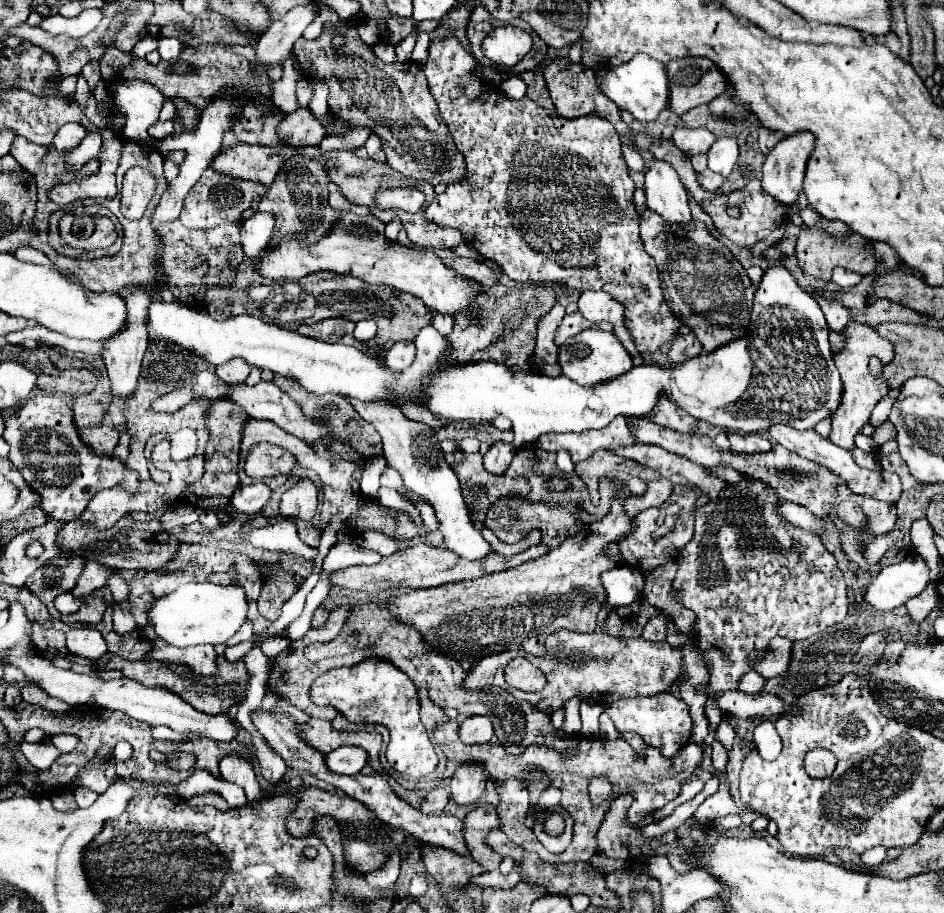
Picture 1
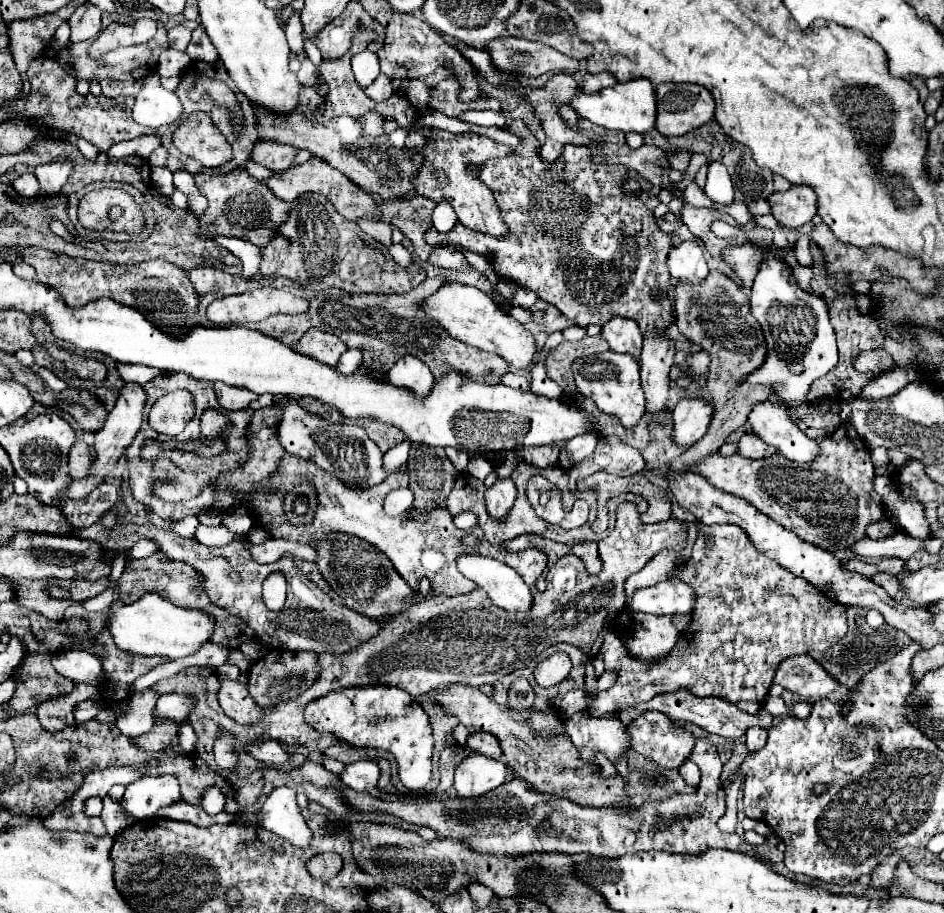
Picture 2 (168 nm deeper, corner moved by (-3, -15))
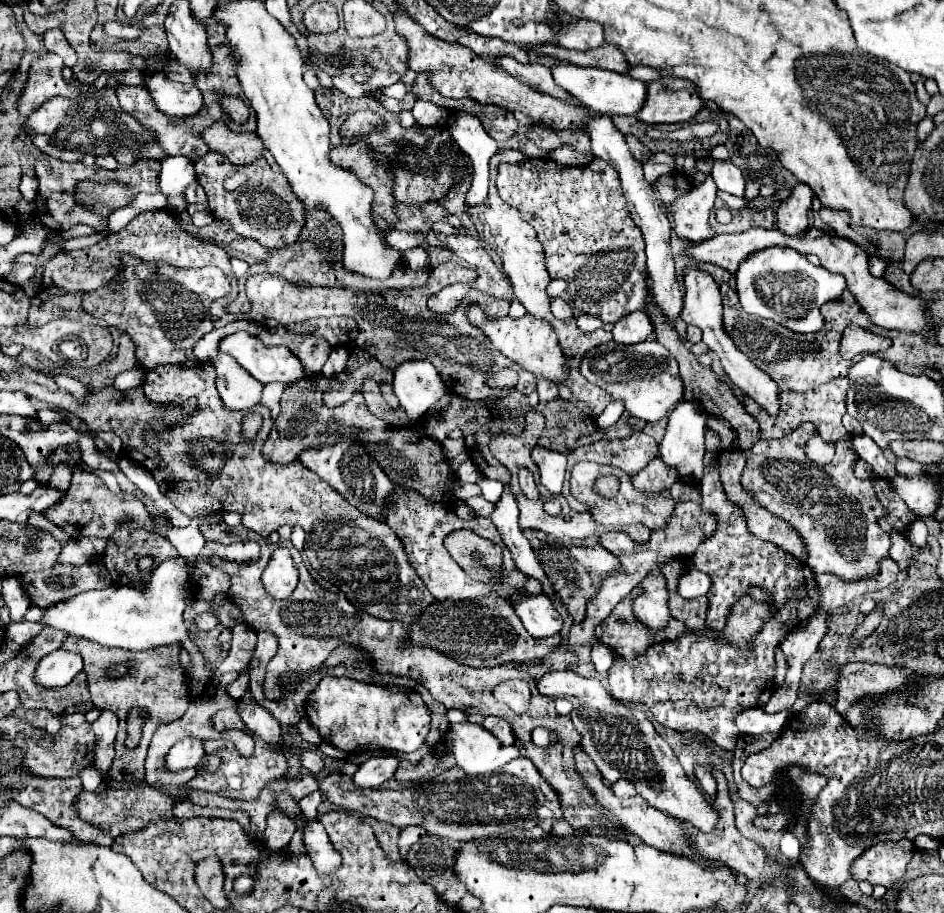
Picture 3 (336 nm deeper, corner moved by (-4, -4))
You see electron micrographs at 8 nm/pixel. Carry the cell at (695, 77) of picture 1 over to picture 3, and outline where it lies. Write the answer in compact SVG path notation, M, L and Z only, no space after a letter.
M664 77L662 81L648 83L644 107L636 117L650 125L682 123L692 119L702 109L702 105L704 103L700 95L690 81Z

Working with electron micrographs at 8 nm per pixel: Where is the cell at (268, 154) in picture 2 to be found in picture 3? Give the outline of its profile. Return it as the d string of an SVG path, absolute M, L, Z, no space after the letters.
M216 121L202 131L202 141L210 147L210 151L218 151L234 165L250 165L262 155L260 137L256 133L234 133L228 129L224 121Z

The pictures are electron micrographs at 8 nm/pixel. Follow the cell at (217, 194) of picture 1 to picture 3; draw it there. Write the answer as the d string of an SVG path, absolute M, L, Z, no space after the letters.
M210 151L204 157L196 159L196 177L198 177L198 183L206 191L212 215L216 215L218 219L230 221L238 235L256 239L260 245L268 249L280 249L286 245L294 245L300 239L300 231L304 229L306 209L304 205L290 205L290 203L300 203L300 201L296 201L292 189L288 189L286 177L282 173L274 173L270 169L270 163L264 157L260 157L256 159L256 163L250 163L246 167L248 183L240 187L238 191L228 193L224 191L222 183L232 171L240 171L240 167L226 161L222 153Z

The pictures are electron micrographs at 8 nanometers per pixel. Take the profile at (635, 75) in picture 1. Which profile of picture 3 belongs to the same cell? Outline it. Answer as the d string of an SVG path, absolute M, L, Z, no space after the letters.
M556 63L550 67L552 77L556 85L560 85L566 93L570 93L574 99L584 103L588 109L594 109L598 113L608 113L608 115L636 115L640 107L644 105L644 95L646 95L646 83L622 75L616 71L606 71L598 67L578 67L572 63Z

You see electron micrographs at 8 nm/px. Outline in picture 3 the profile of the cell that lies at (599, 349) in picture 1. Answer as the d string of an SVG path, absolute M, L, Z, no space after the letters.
M614 341L604 345L604 357L584 357L580 373L594 385L602 387L612 399L622 399L626 411L648 423L664 419L684 395L684 385L678 375L678 363L658 341L644 341L640 345L622 347Z

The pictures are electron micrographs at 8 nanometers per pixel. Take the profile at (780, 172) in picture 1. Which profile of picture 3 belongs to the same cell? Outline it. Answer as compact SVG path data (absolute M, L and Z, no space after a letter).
M794 185L792 195L784 199L776 211L776 229L784 235L800 235L808 231L808 211L812 205L812 189L808 185Z

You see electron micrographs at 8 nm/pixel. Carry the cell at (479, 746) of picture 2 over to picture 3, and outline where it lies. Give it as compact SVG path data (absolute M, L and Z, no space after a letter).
M486 717L486 719L482 721L482 725L484 725L486 729L490 729L490 731L498 737L498 741L500 741L502 745L514 745L514 743L516 743L514 731L512 731L512 727L510 727L508 721L504 721L504 719L500 719L500 717Z

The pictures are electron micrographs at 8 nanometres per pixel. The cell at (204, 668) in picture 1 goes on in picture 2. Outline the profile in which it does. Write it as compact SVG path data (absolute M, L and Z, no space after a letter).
M215 672L215 676L219 680L217 700L219 700L219 704L227 716L231 716L239 724L257 722L263 718L261 710L255 706L253 698L247 690L247 684L239 682L239 680L229 680L217 672Z

